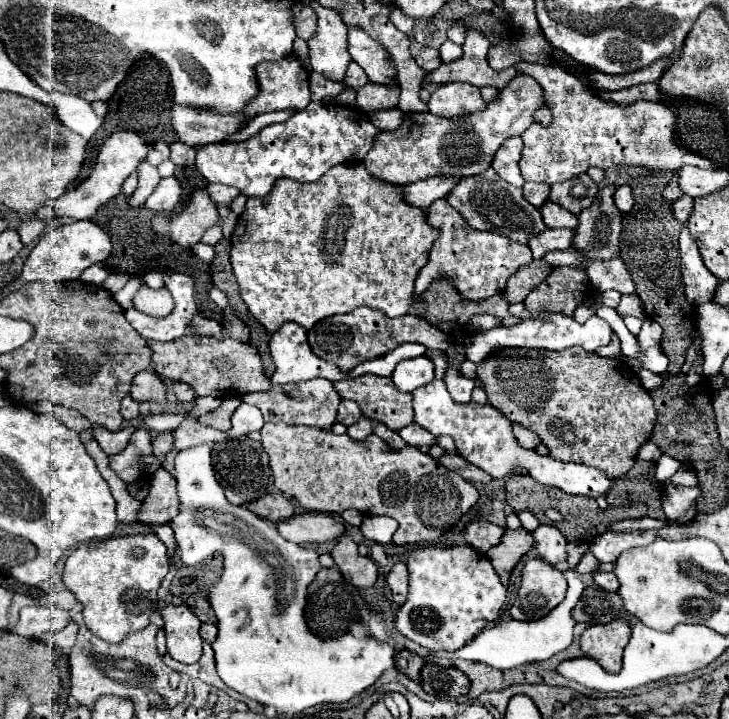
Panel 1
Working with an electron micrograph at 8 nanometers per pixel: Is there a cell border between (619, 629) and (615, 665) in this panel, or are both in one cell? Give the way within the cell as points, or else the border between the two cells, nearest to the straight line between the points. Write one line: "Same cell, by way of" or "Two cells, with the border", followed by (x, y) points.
Same cell, by way of (609, 649)

